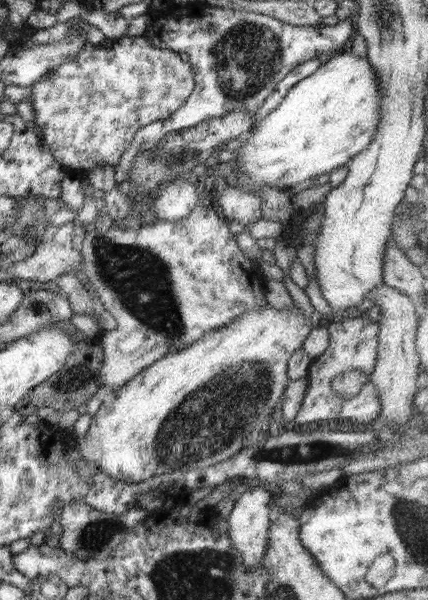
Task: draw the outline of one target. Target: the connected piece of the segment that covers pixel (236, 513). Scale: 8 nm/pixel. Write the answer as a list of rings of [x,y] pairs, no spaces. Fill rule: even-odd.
[[[261,484],[250,488],[236,500],[225,516],[227,533],[237,552],[242,555],[246,568],[251,571],[262,563],[262,557],[268,546],[269,526],[274,513],[272,488]]]

